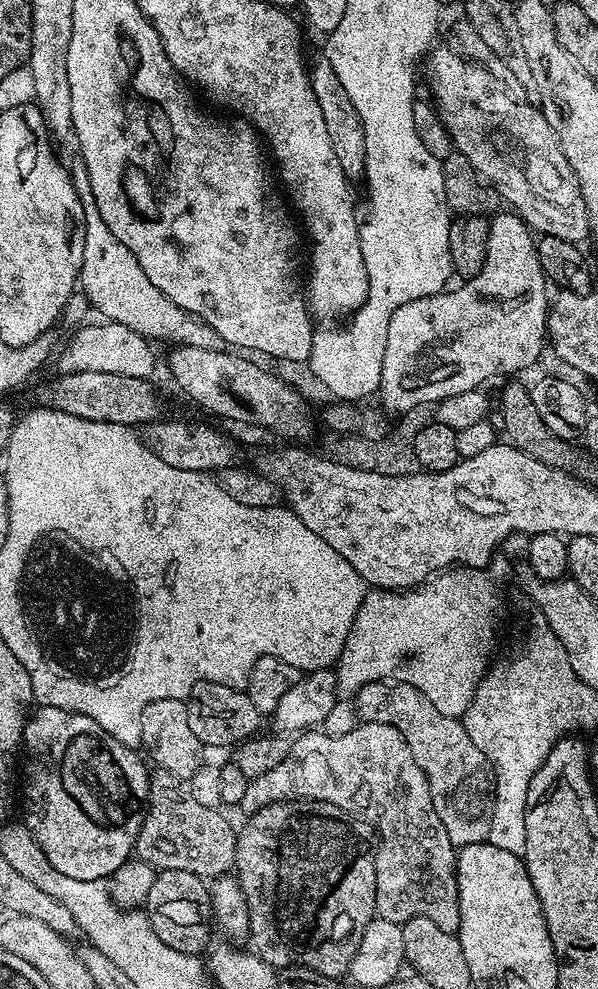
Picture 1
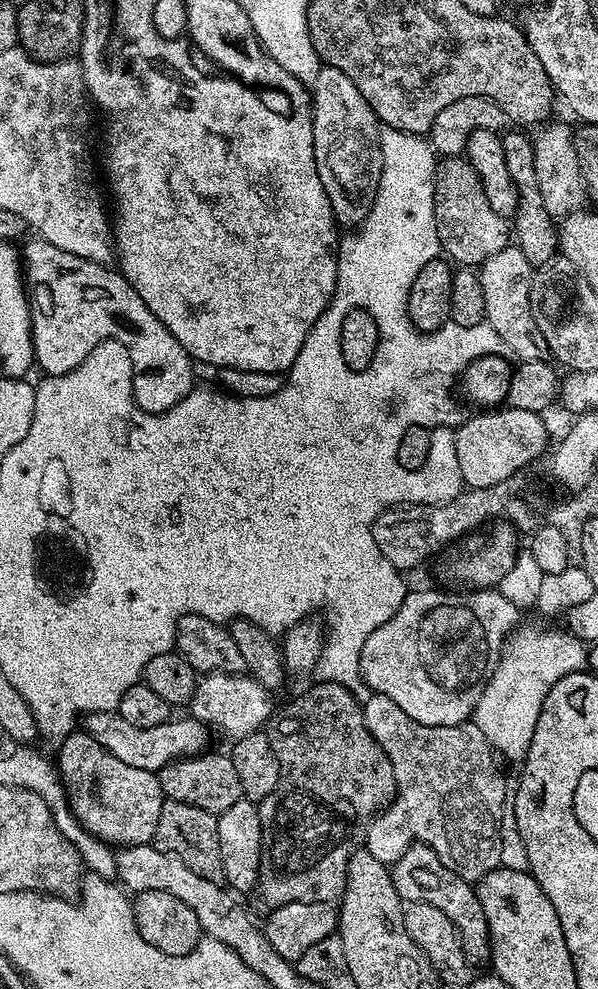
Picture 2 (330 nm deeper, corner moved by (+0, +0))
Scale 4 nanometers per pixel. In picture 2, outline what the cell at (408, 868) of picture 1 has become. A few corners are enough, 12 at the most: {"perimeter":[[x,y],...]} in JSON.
{"perimeter":[[419,842],[391,865],[409,904],[454,922],[466,962],[491,961],[490,926],[475,887]]}

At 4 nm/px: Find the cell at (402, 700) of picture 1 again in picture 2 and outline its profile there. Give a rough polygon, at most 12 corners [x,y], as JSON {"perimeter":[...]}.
{"perimeter":[[362,704],[396,797],[367,825],[391,866],[419,842],[469,882],[500,867],[510,788],[474,723]]}

